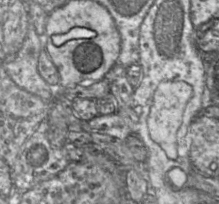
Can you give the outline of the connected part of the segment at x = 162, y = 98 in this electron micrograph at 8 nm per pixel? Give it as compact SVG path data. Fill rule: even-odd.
M162 81L154 93L148 131L170 159L177 158L177 131L192 94L191 85L184 81Z

